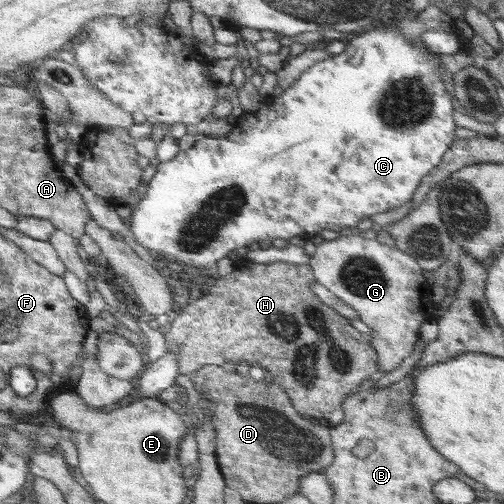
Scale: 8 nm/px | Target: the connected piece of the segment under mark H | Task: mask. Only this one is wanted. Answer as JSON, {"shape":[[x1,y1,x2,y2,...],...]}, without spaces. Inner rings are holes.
{"shape":[[245,259,234,263,231,275,216,276,206,293,196,301,189,302,183,312,176,312,166,329,169,352,173,351,174,346,180,346,183,353,180,356,180,374,192,376,206,366,224,366,232,361,236,365,242,362,248,365,258,363,272,375,276,385,290,394,294,408,304,418,331,429,338,427,345,418,340,408,342,398,352,388,366,386,370,376,378,370,378,356,372,342,366,342,368,336,362,336,362,332,356,330,347,318,322,302,309,289,310,285,316,283,315,277,309,264,258,264],[318,332,322,332,322,342,316,342]]}

